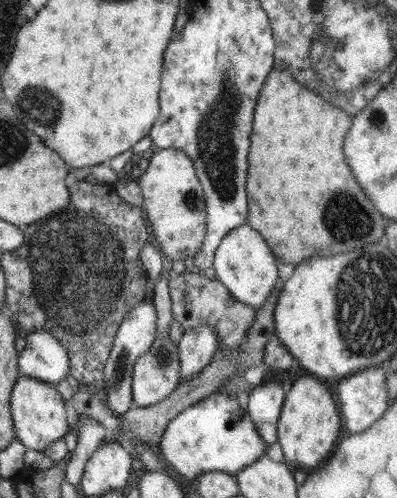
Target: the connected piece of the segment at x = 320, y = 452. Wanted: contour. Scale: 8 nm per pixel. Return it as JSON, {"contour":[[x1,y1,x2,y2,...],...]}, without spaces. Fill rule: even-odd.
{"contour":[[311,376,299,377,293,382,277,423,277,438,283,449,283,456,299,469,317,467,334,453,341,437,345,435,340,406,335,403,333,393,322,382]]}

